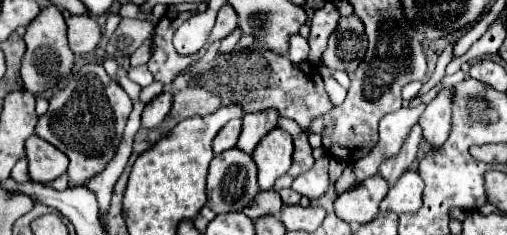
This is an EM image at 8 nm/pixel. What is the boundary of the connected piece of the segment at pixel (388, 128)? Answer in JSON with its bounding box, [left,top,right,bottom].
[351,105,425,181]

